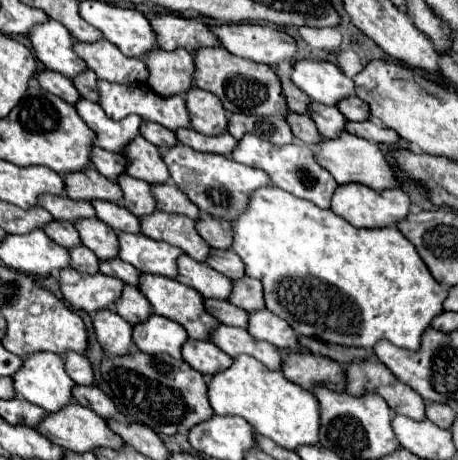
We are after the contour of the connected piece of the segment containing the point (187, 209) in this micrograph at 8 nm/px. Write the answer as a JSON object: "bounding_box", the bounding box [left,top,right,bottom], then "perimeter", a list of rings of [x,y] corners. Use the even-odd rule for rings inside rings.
{"bounding_box":[153,183,199,221],"perimeter":[[[171,183],[155,185],[153,195],[157,199],[159,211],[167,209],[167,213],[185,215],[185,217],[191,217],[193,221],[199,219],[199,209],[195,209],[195,205],[191,205],[191,201],[187,201],[187,197],[183,197],[183,193],[179,193],[179,189],[175,189],[175,185],[171,185]]]}

